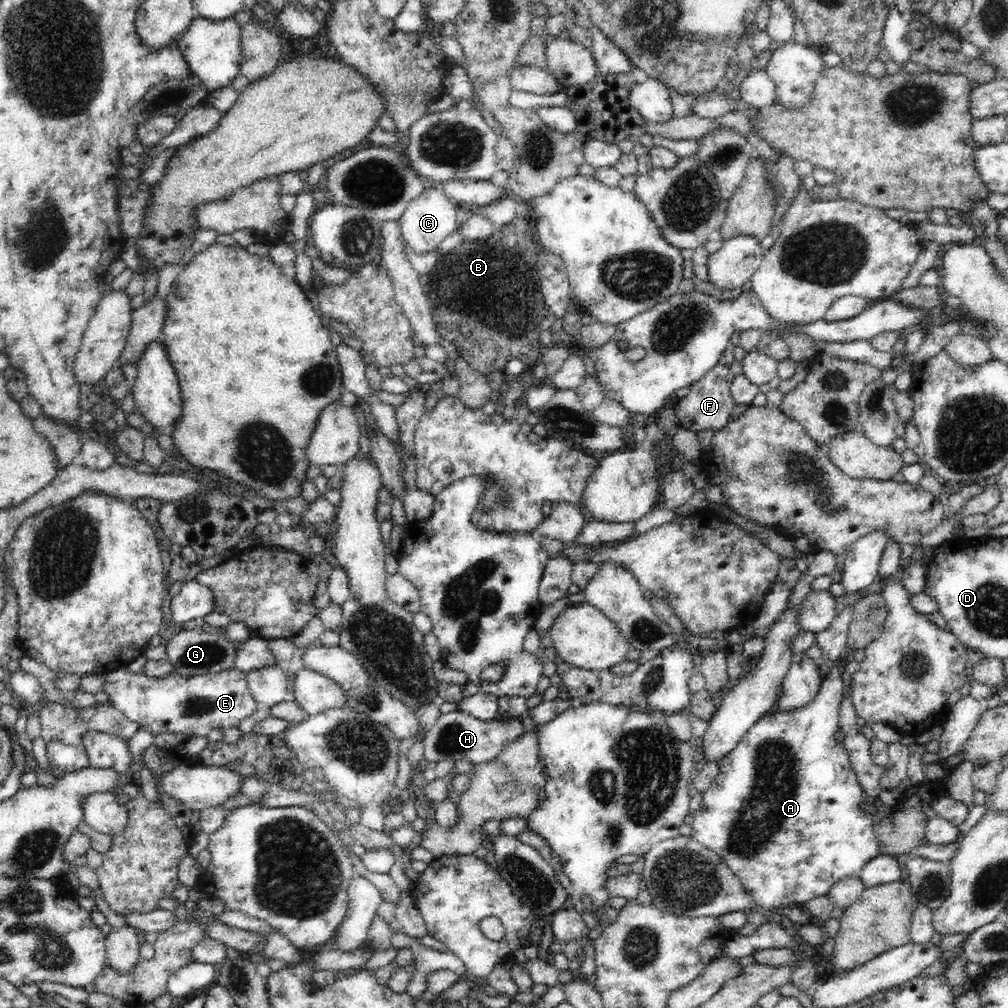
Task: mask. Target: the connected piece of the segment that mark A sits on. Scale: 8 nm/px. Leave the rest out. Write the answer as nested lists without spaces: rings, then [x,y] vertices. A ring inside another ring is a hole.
[[[840,656],[836,662],[831,664],[817,694],[810,702],[795,707],[794,710],[776,711],[769,716],[763,715],[762,718],[758,719],[758,722],[754,722],[750,726],[750,730],[747,730],[746,734],[742,736],[740,742],[722,758],[718,778],[703,793],[702,806],[698,812],[693,814],[691,838],[712,850],[725,861],[729,869],[744,883],[745,890],[748,890],[749,894],[752,895],[754,903],[758,904],[758,911],[768,911],[792,905],[803,906],[812,899],[828,895],[835,882],[851,875],[859,876],[863,866],[881,854],[874,831],[874,817],[861,809],[860,804],[863,802],[864,790],[858,784],[848,751],[839,737],[840,702],[847,694],[847,674],[844,671],[847,662],[848,660],[846,661],[844,657]]]

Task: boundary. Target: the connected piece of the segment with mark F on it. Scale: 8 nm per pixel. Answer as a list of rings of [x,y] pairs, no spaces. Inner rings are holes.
[[[722,361],[714,366],[714,369],[710,370],[702,380],[698,380],[698,382],[689,386],[690,392],[688,395],[679,399],[674,405],[676,416],[680,421],[680,428],[687,428],[687,430],[699,434],[708,429],[716,432],[716,430],[726,426],[728,418],[730,418],[730,414],[732,414],[732,410],[736,405],[731,395],[731,386],[735,378],[732,374],[733,371],[730,370],[730,365]]]

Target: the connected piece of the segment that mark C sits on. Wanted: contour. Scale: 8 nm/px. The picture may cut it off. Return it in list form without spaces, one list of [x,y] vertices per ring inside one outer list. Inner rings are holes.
[[[426,184],[422,194],[410,202],[399,218],[403,238],[417,254],[436,250],[437,246],[460,225],[457,216],[459,207],[459,204],[446,196],[440,186]]]

